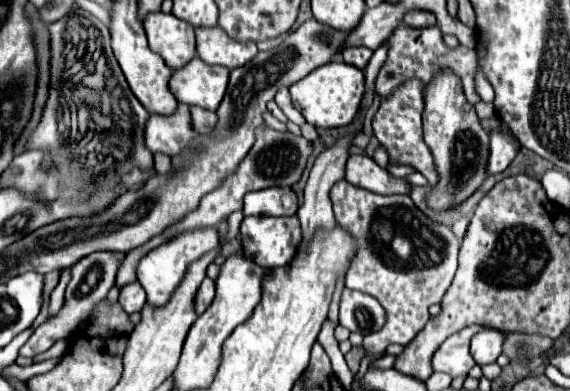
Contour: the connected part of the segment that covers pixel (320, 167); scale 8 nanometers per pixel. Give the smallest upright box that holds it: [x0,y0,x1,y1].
[297,137,353,241]

